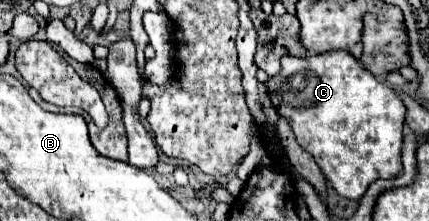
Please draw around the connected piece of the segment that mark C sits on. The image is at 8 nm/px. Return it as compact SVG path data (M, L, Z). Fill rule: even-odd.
M327 51L307 57L281 59L281 71L269 77L267 93L281 117L285 117L295 133L297 143L313 155L315 163L329 179L333 189L345 199L361 199L367 187L377 179L395 179L403 173L401 143L405 105L397 93L379 83L349 51Z

